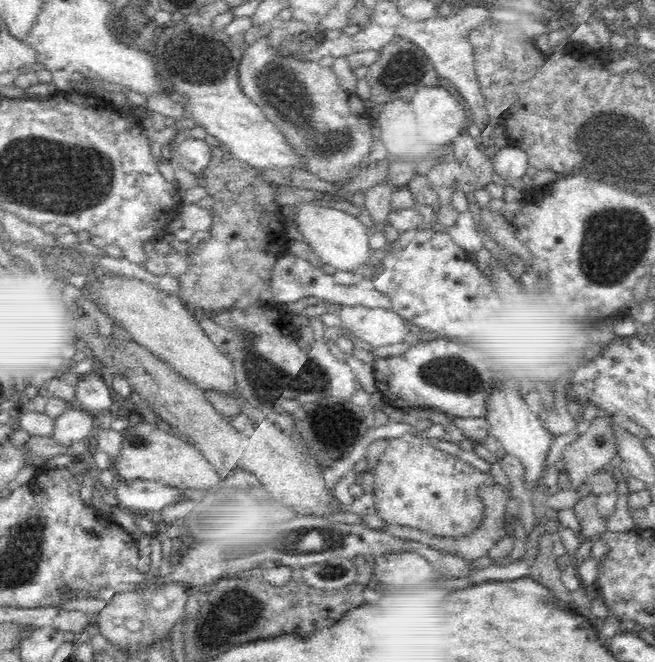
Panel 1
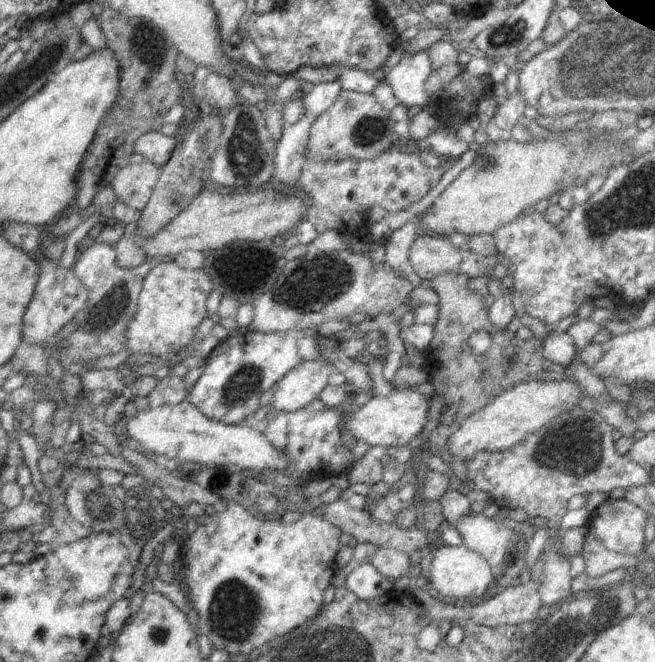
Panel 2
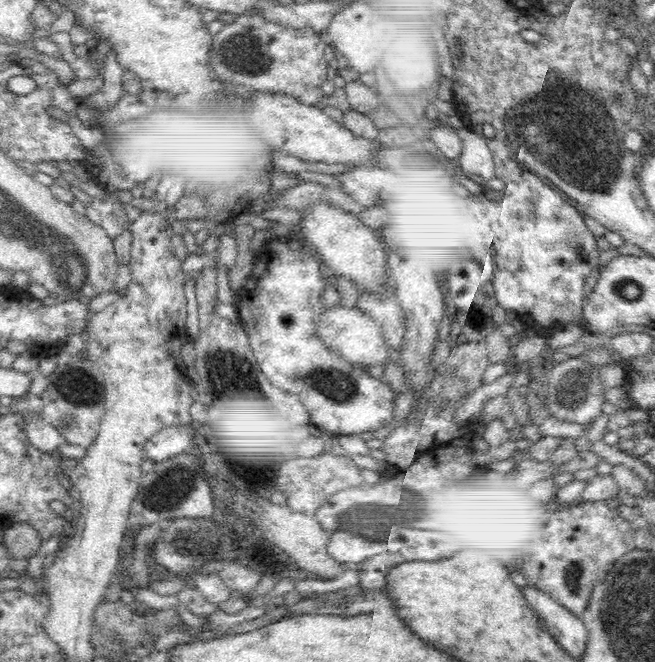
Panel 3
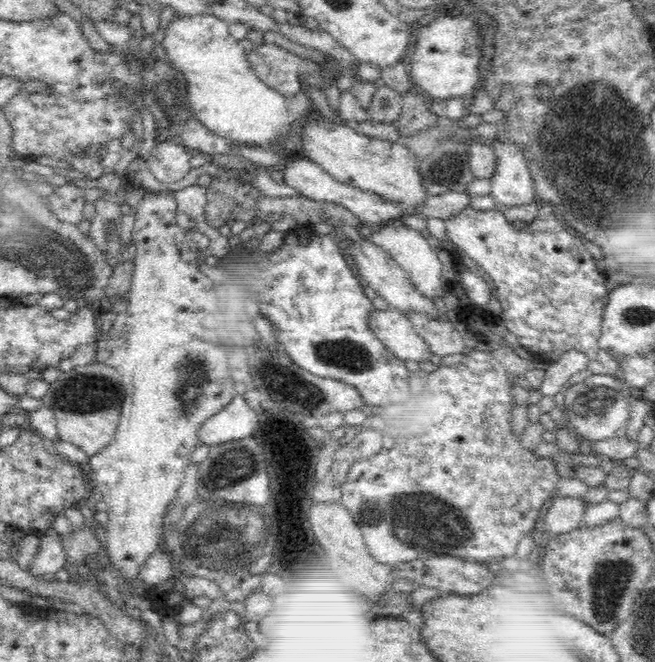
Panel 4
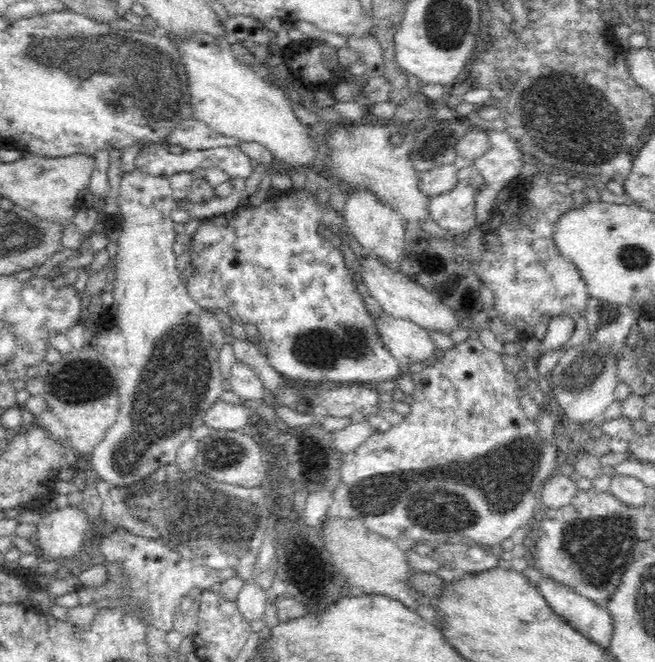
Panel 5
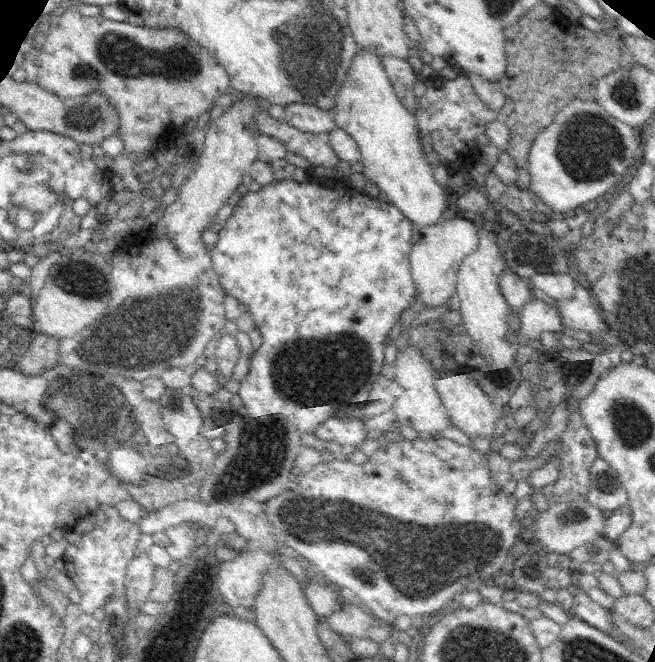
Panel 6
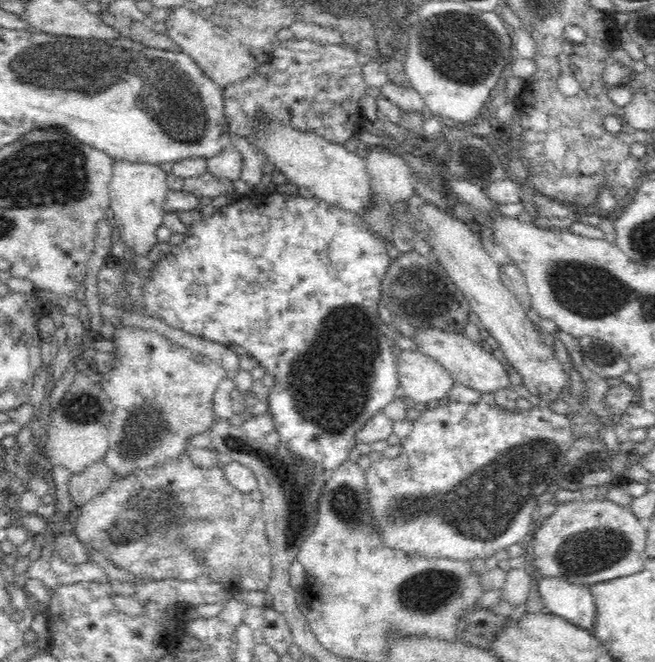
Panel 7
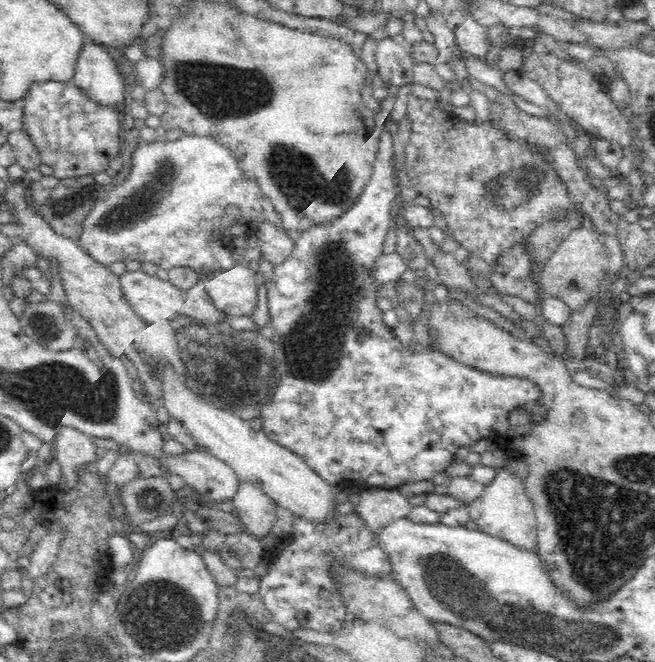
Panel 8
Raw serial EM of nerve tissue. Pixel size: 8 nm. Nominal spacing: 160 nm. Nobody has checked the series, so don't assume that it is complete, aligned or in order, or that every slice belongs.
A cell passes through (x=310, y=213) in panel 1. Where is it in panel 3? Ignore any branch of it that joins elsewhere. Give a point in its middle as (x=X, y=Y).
(x=338, y=238)

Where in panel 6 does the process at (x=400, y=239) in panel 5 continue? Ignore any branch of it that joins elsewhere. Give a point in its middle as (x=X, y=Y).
(x=436, y=251)

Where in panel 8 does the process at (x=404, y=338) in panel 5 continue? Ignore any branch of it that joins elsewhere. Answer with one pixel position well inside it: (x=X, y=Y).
(x=232, y=285)

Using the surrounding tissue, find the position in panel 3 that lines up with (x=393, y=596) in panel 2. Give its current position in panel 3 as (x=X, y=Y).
(x=460, y=120)

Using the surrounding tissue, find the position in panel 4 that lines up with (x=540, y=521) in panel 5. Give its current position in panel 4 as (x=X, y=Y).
(x=552, y=538)

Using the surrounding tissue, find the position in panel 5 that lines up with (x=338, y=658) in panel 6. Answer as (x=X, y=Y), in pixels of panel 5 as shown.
(x=470, y=596)

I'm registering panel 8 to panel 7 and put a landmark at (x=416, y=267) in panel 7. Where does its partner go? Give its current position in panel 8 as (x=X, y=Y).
(x=235, y=396)

